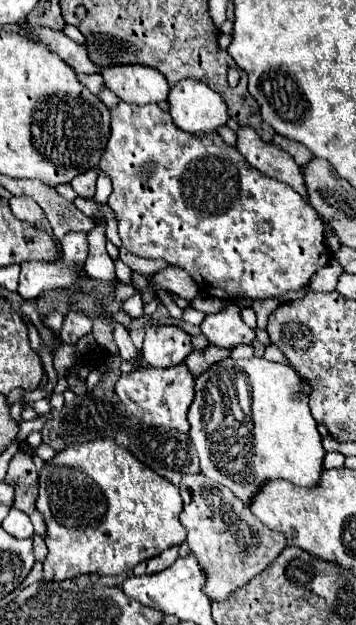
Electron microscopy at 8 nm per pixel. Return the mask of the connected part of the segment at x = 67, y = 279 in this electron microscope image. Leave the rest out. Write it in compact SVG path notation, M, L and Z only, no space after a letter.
M84 232L64 236L64 258L58 266L36 266L36 260L22 264L18 294L26 300L36 300L50 288L70 286L78 276L88 256L88 240Z

